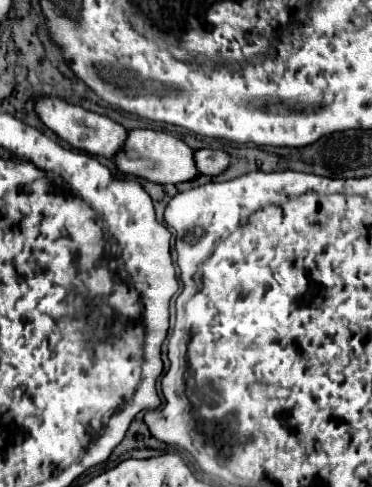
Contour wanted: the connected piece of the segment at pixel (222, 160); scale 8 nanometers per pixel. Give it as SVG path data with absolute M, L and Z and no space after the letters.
M199 149L195 151L195 163L203 175L221 175L231 165L231 157L225 151Z

